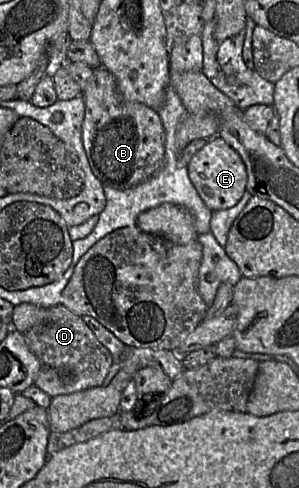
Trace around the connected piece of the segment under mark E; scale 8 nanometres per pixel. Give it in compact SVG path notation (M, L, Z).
M221 137L207 139L207 143L187 164L188 176L209 209L224 210L235 206L247 186L247 171L240 155Z

